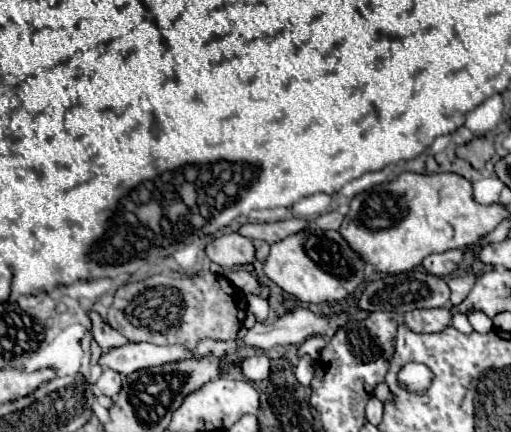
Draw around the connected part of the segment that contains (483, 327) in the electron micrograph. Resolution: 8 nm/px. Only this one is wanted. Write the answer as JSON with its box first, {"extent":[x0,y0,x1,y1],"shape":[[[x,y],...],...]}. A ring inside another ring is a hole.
{"extent":[468,311,494,333],"shape":[[[482,311],[468,313],[468,321],[472,323],[472,327],[474,327],[478,333],[490,333],[490,329],[494,329],[492,319],[490,319],[490,317],[486,317]]]}

